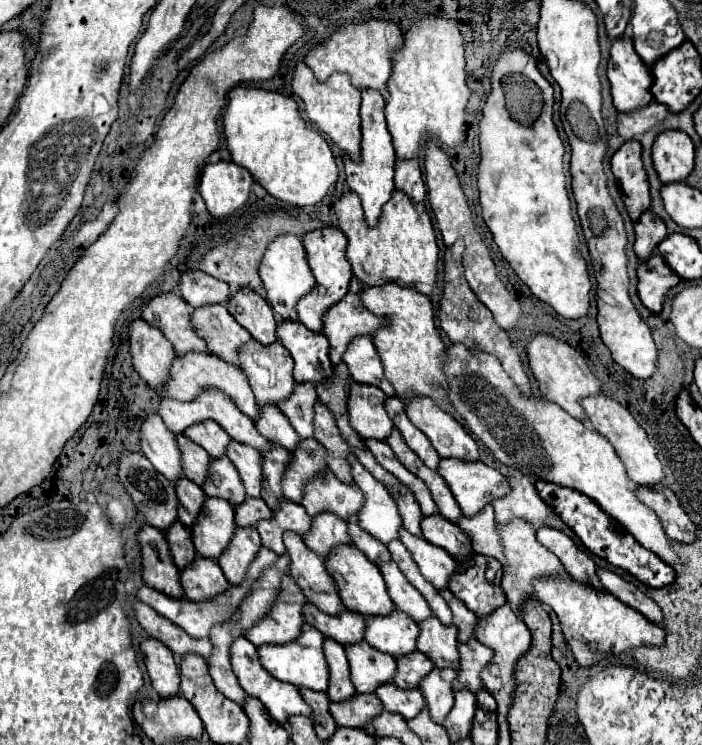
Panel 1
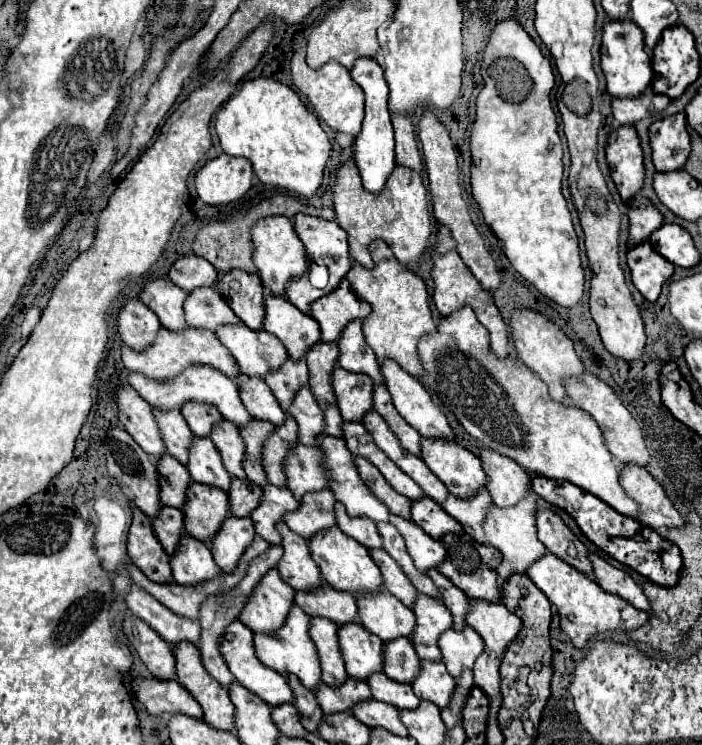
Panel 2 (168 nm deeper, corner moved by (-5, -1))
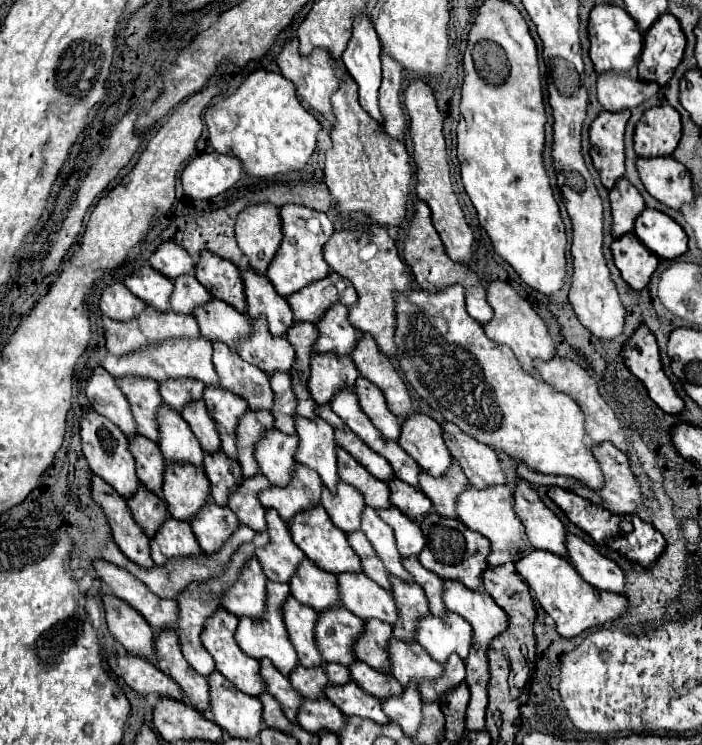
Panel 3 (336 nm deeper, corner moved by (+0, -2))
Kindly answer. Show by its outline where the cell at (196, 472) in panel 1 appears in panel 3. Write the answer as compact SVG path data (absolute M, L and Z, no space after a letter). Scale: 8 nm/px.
M117 377L115 383L127 397L131 405L131 413L137 423L137 431L153 441L157 441L157 407L163 403L159 397L159 383L153 379L143 379L143 377Z

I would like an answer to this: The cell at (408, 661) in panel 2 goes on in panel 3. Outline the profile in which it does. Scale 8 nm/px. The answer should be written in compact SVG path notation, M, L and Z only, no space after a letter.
M367 619L363 625L363 633L353 645L353 653L359 661L379 669L379 671L391 671L387 645L393 637L391 625L375 619Z

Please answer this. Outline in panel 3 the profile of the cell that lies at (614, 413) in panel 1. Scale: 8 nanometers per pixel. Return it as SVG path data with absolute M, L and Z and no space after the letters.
M553 357L549 361L541 361L541 359L537 361L535 359L535 369L537 369L537 373L541 375L543 381L547 381L549 385L553 385L561 393L567 393L579 405L579 409L585 415L585 433L591 437L593 443L601 443L601 441L607 439L609 443L613 443L623 453L627 451L627 437L625 437L625 433L623 433L623 429L621 429L621 425L619 425L613 409L601 399L601 395L597 391L597 383L589 377L589 373L585 369L581 369L575 361L563 359L563 357Z

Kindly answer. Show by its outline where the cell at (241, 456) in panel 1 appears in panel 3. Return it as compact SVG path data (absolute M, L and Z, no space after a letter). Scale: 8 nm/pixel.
M189 401L183 411L181 411L183 419L187 421L187 425L191 427L193 435L199 439L199 443L203 445L203 449L207 453L215 453L221 449L219 445L219 435L215 431L215 423L211 421L211 415L207 413L203 401Z

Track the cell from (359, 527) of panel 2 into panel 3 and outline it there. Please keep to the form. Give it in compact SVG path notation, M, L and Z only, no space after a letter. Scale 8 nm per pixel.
M339 481L337 483L337 491L331 493L325 485L323 485L323 501L321 505L325 507L325 511L329 513L331 521L345 533L357 531L361 525L361 511L365 507L365 501L361 497L361 493L349 485Z

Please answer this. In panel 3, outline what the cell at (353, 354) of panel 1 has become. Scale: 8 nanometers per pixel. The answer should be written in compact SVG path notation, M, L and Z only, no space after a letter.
M331 305L315 325L319 331L319 337L315 339L313 351L325 353L335 351L339 355L349 355L353 345L357 343L357 331L347 319L347 307L345 305Z

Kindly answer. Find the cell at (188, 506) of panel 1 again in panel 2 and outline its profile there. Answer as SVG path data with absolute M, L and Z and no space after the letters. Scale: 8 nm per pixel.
M168 456L168 460L158 460L160 468L160 500L164 506L172 506L182 510L186 504L186 492L192 484L192 476L186 466L182 466L176 458Z

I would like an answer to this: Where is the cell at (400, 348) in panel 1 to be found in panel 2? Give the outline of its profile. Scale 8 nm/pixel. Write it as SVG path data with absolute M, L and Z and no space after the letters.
M382 240L372 242L370 252L372 252L372 258L376 260L374 270L366 270L364 266L354 262L352 270L346 274L356 294L372 306L372 314L362 324L366 342L374 350L378 364L384 364L386 360L394 360L404 370L408 370L412 376L426 378L424 374L426 370L420 364L420 356L418 356L418 342L420 338L436 332L436 320L428 304L426 284L420 276L416 276L414 272L398 264L388 244L384 244Z

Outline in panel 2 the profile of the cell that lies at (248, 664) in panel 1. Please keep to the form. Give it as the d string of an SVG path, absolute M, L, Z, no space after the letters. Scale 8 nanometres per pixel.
M236 620L234 624L230 624L230 628L224 634L224 640L220 644L220 652L222 652L222 656L224 656L224 660L226 660L228 668L230 668L230 672L234 674L234 678L244 688L248 688L250 692L254 692L262 700L266 700L270 706L280 706L280 704L286 704L286 702L288 704L294 702L294 692L292 692L288 680L282 674L266 668L256 658L256 652L254 652L254 634L248 632L248 628L244 628L244 624L240 624L240 620Z

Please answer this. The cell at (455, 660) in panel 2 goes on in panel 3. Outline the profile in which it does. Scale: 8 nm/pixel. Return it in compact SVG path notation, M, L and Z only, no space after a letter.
M451 611L445 617L427 615L417 621L415 641L439 663L445 663L451 653L465 659L471 649L473 629L461 615Z

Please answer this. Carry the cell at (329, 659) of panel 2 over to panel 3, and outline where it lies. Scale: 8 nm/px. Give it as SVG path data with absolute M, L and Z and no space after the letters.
M287 597L287 605L283 605L283 621L289 633L289 639L297 651L299 663L305 667L315 667L321 665L323 659L315 647L315 621L317 613L315 609L307 605L299 605L295 597Z

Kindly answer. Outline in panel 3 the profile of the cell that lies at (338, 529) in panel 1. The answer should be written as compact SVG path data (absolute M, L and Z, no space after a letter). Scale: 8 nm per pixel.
M297 463L287 487L269 487L261 491L257 499L263 507L275 507L279 517L289 523L295 513L319 503L321 485L323 483L313 469Z

